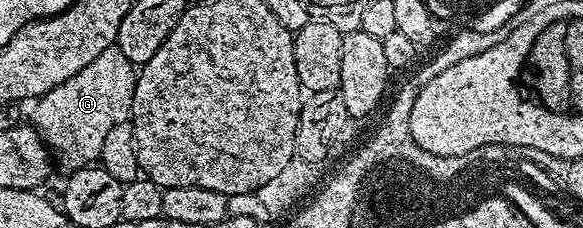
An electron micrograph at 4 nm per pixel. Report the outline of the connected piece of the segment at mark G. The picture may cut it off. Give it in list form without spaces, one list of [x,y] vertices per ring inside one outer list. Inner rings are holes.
[[[115,46],[92,58],[84,70],[76,70],[68,82],[60,82],[60,86],[33,101],[33,127],[42,133],[52,149],[57,167],[59,164],[67,173],[72,173],[77,168],[91,167],[101,157],[108,130],[130,118],[135,79],[135,64]]]

